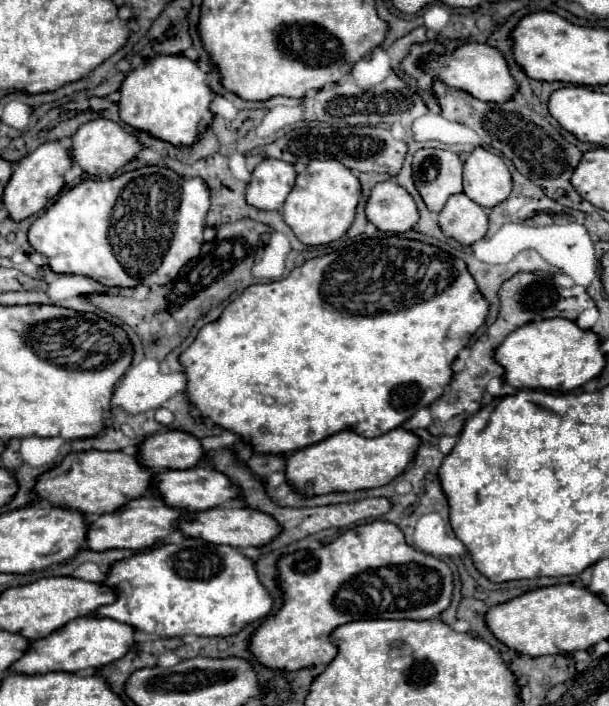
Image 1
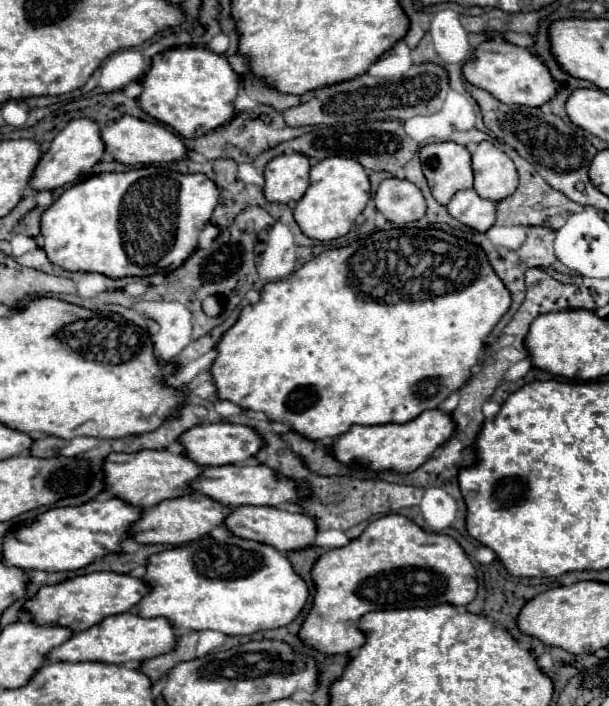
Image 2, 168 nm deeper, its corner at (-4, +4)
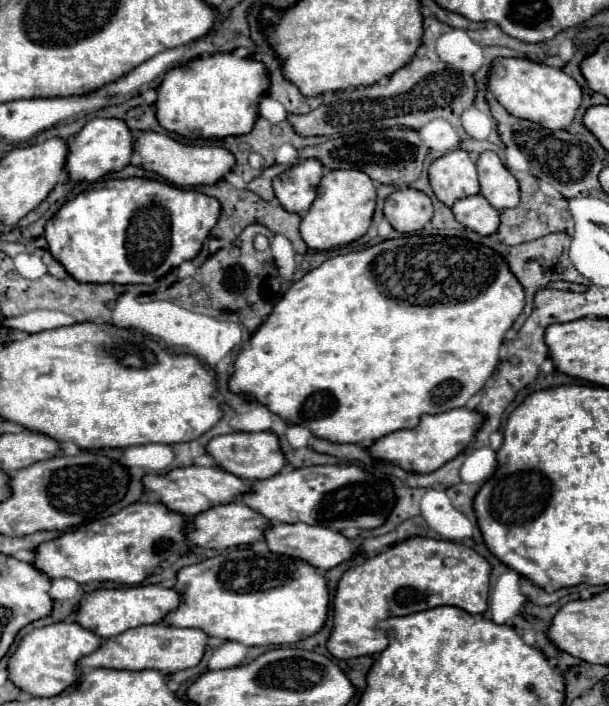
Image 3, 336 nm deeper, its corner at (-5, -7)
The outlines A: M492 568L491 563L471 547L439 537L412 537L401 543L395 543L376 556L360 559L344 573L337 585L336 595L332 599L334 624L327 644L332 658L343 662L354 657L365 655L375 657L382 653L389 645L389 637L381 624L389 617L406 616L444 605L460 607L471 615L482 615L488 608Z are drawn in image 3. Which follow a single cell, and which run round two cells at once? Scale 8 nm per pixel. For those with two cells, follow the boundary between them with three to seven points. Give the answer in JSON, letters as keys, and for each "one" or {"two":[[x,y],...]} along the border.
{"A":"one"}

